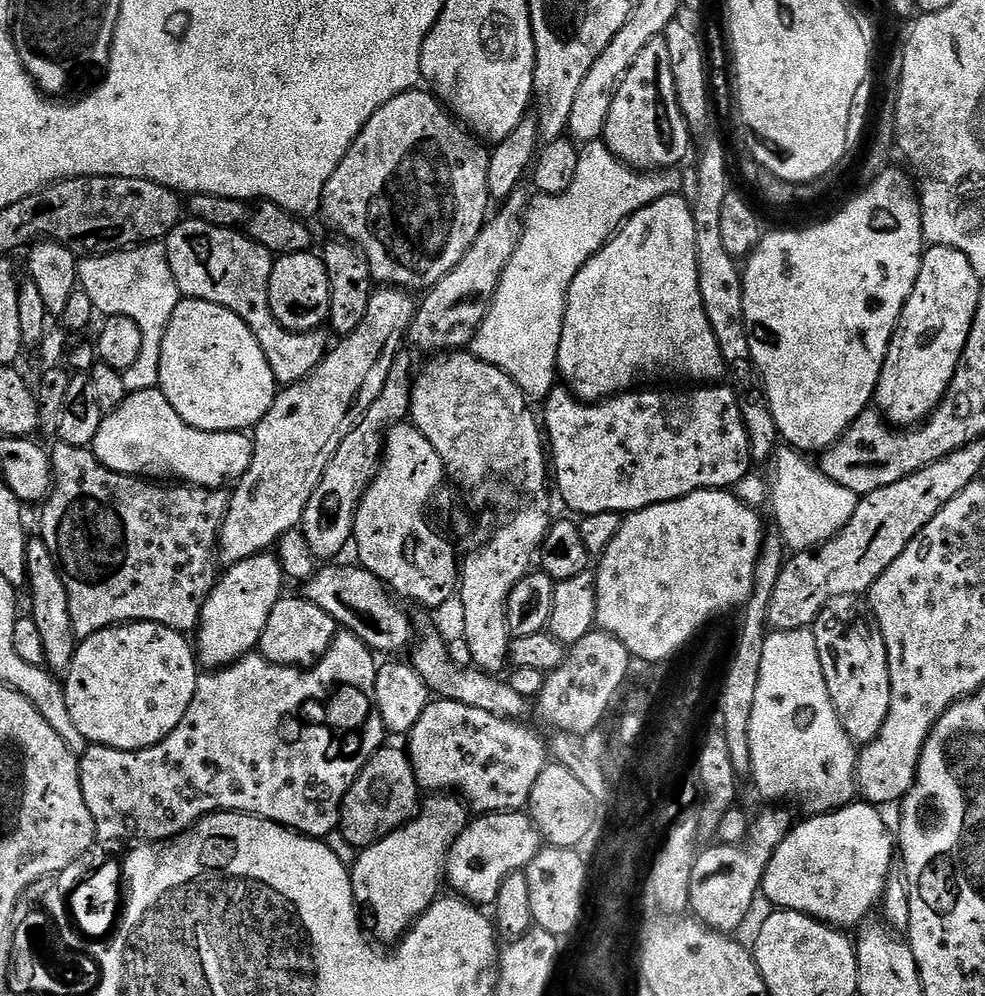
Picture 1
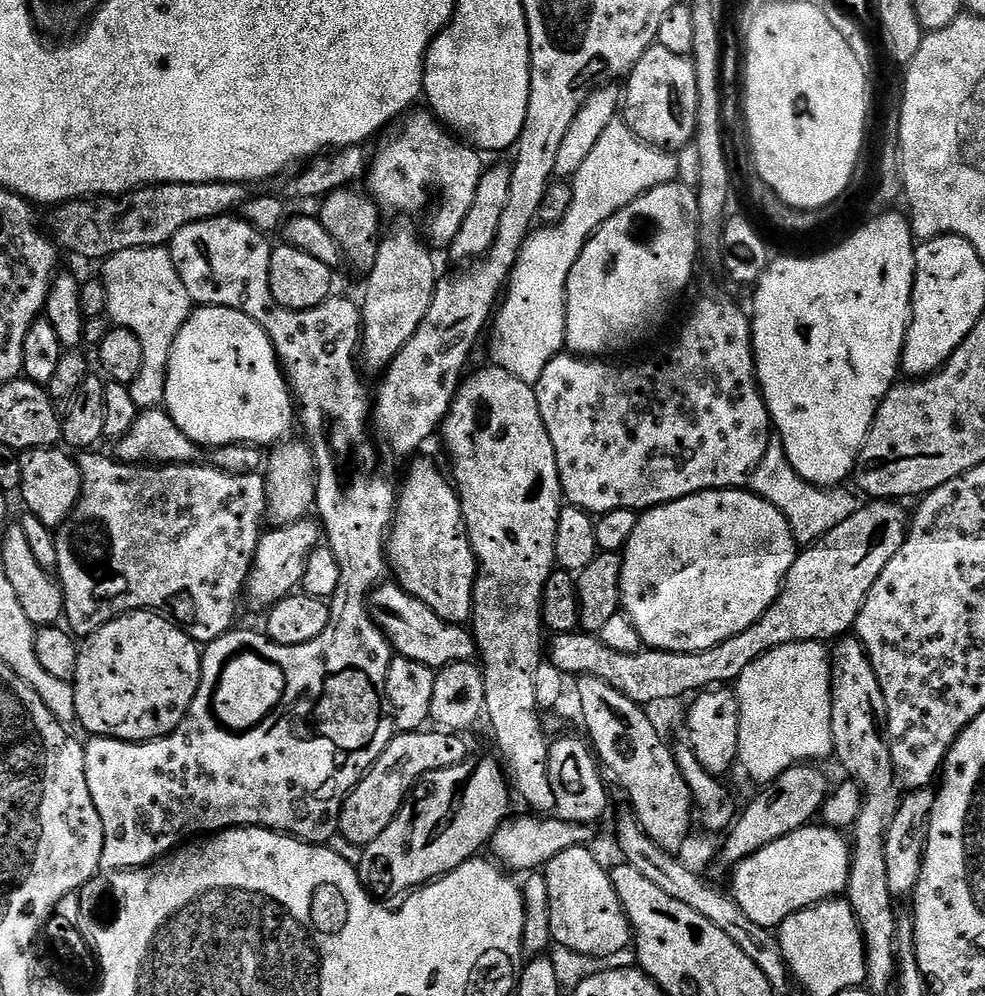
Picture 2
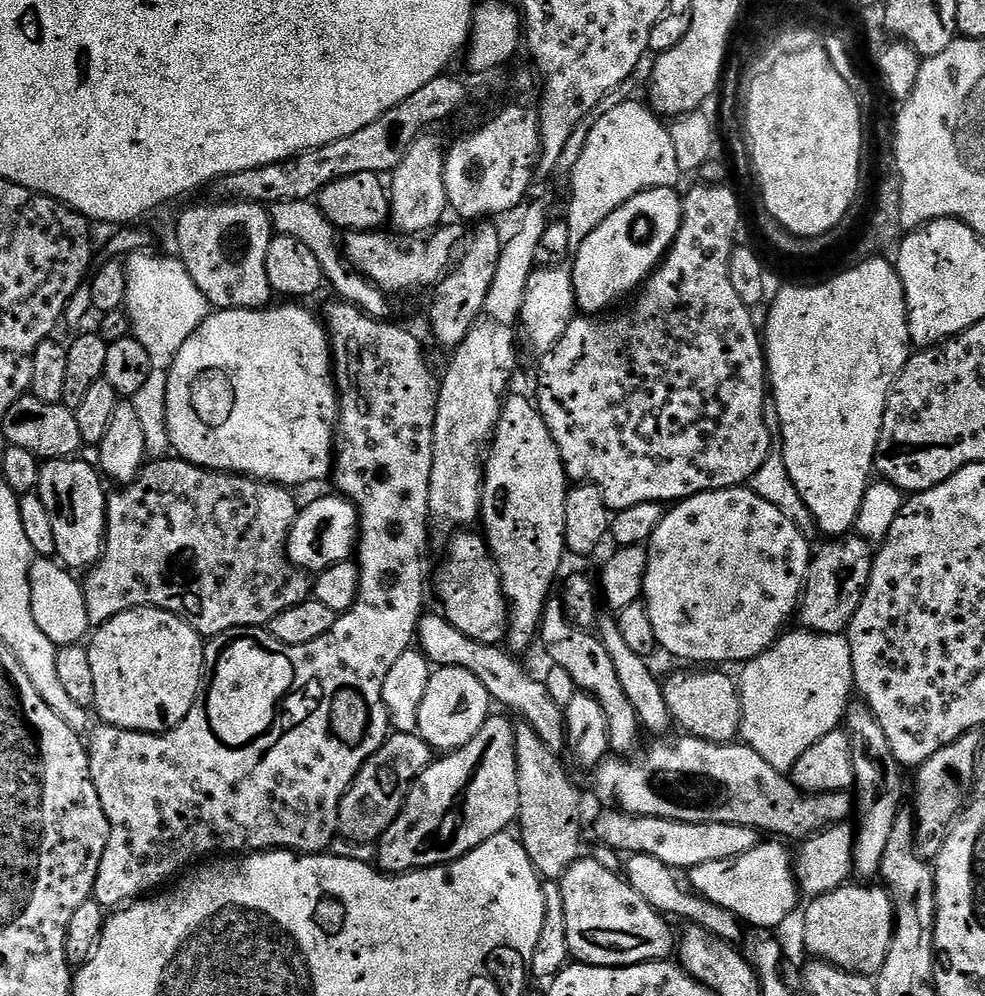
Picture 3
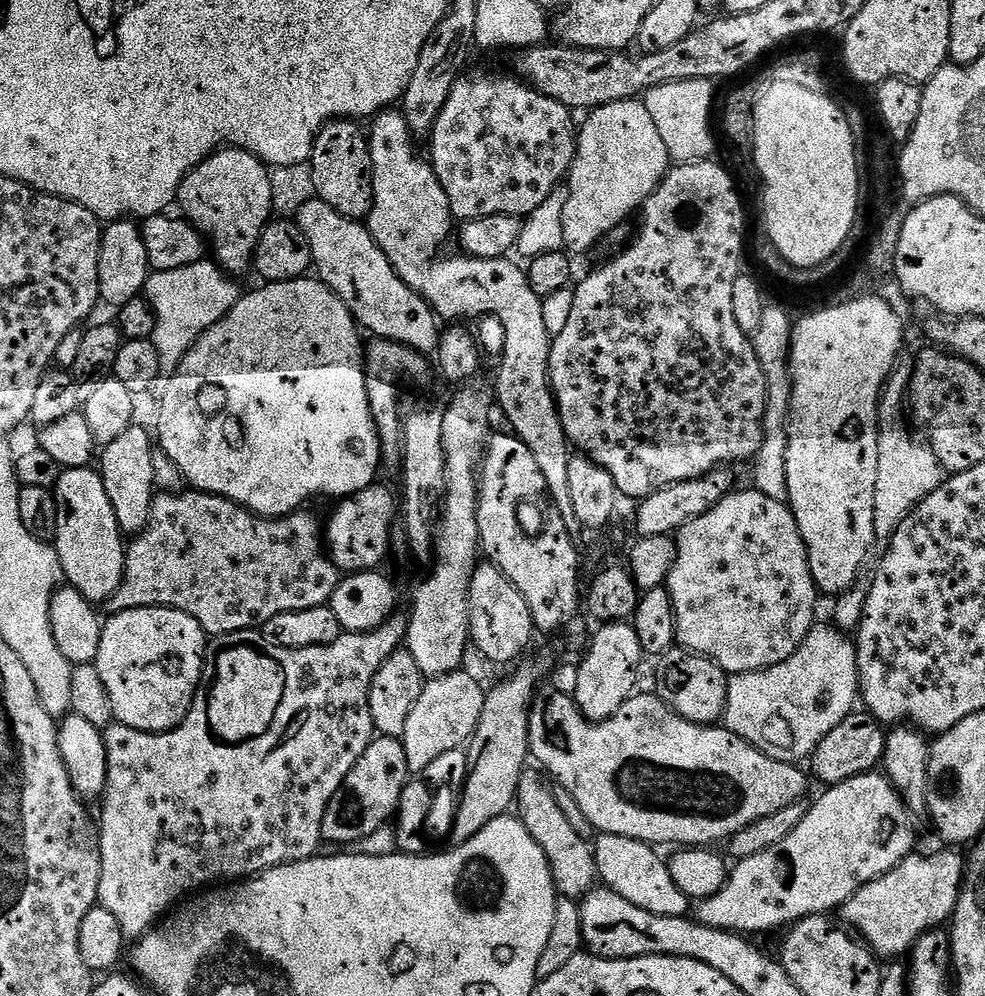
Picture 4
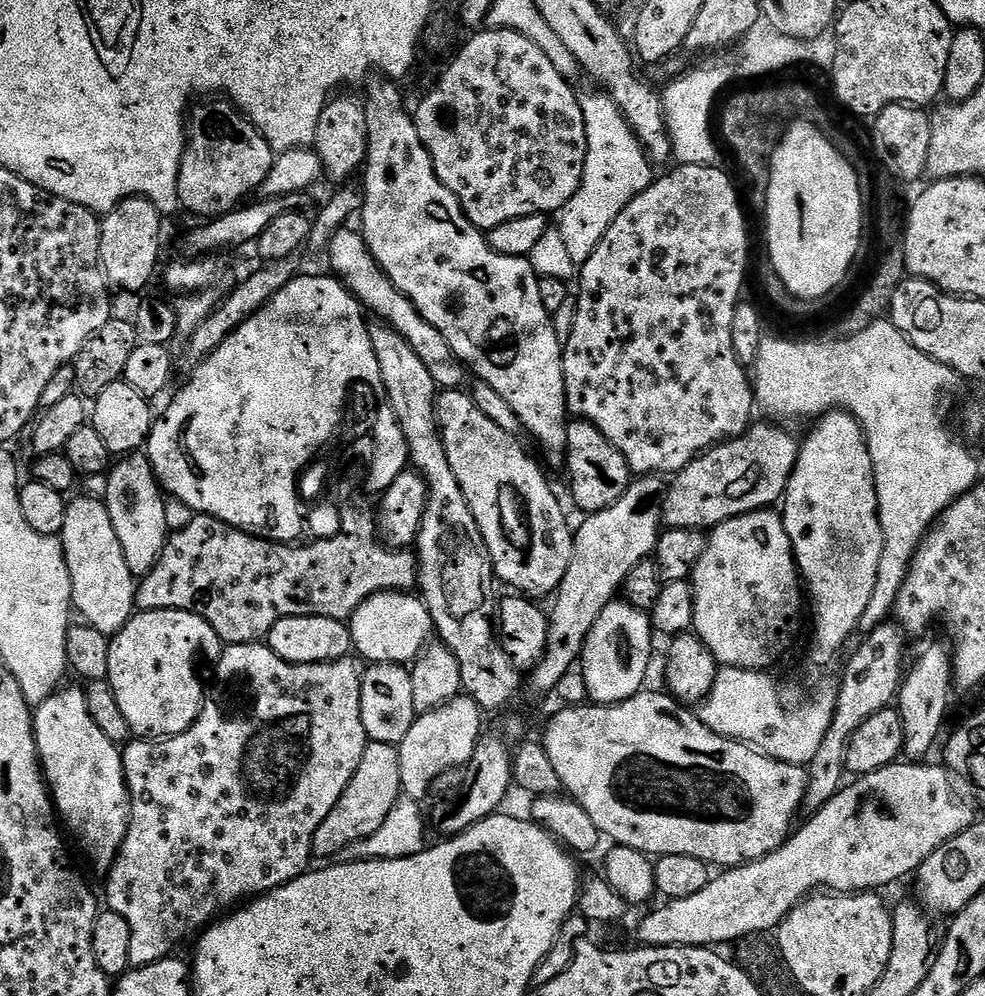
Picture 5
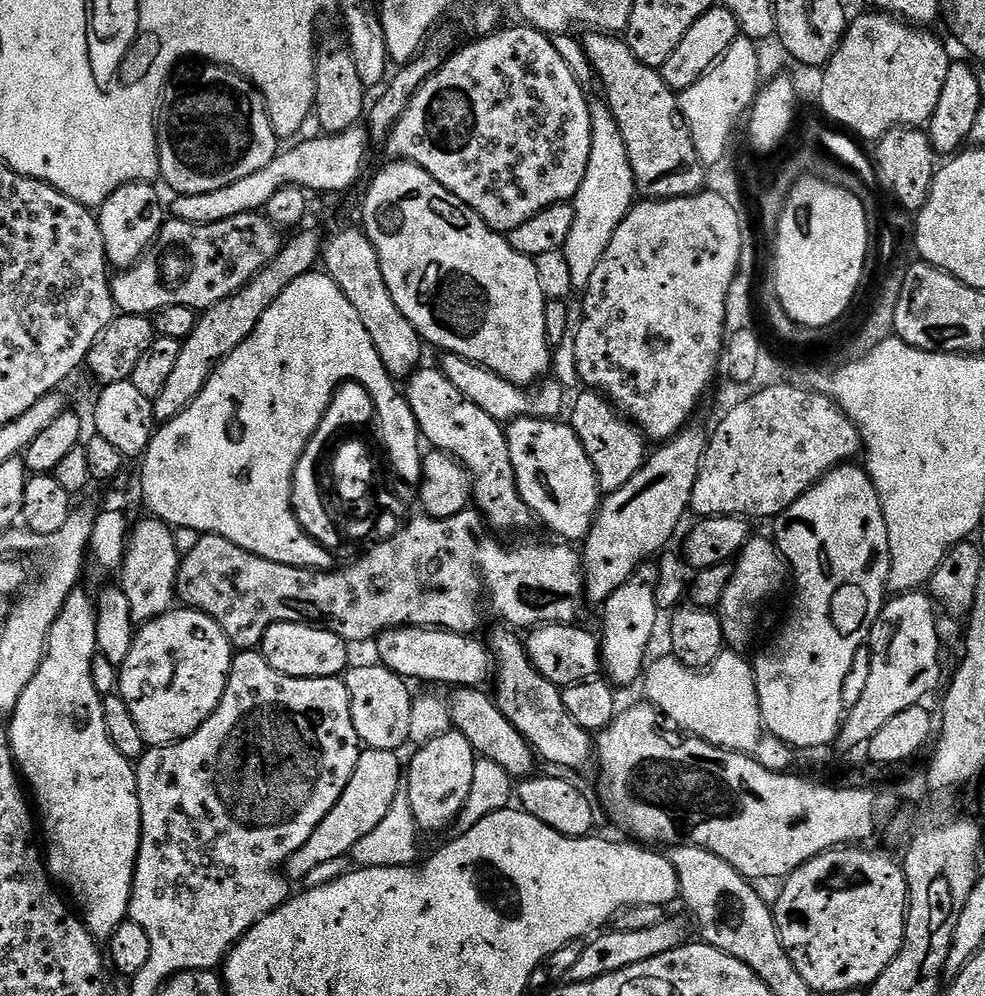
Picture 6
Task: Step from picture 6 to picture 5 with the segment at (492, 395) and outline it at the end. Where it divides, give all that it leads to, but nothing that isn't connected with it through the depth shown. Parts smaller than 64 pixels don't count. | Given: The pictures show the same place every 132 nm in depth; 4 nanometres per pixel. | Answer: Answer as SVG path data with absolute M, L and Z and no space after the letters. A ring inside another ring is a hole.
M348 226L341 228L340 232L334 234L334 238L328 243L326 255L332 263L331 271L371 315L372 312L376 315L373 317L379 323L389 324L395 332L402 334L402 338L406 338L406 342L410 342L414 354L422 358L426 370L430 370L434 382L441 389L463 389L466 368L450 350L450 342L446 342L446 338L442 338L442 334L438 334L438 330L434 330L434 326L430 326L430 322L426 322L426 318L418 314L414 302L410 302L410 298L406 298L406 294L399 292L394 282L390 282L388 275L382 271L378 262L370 254L363 235L359 231L351 232L350 229L351 227Z

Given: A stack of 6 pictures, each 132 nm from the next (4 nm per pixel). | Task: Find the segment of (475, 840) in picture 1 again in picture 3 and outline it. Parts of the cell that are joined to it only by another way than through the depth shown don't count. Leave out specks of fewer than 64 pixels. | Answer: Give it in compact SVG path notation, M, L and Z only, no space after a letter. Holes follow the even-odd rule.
M611 811L602 813L592 824L592 840L596 844L605 844L619 854L649 855L673 870L702 866L702 862L726 862L726 858L738 858L738 854L746 854L762 843L761 833L757 829L738 826L734 822L678 822L670 818L632 816L629 812Z

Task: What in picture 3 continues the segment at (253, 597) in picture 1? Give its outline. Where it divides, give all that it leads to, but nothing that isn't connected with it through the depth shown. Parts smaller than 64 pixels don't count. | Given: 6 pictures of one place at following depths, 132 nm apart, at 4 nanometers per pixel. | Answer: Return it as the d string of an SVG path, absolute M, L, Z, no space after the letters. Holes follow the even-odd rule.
M339 494L320 496L301 507L288 535L288 557L294 566L318 574L343 560L353 559L360 538L360 516L350 500Z

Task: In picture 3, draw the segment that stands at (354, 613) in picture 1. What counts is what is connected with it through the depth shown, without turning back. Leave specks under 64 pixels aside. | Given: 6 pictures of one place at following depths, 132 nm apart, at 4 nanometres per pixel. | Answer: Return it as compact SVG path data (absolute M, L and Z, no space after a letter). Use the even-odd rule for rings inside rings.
M425 614L420 618L418 648L427 656L428 663L436 668L470 670L470 674L474 674L474 678L478 678L478 682L486 686L488 695L499 707L501 704L502 707L509 708L504 709L509 713L517 712L520 715L519 719L529 724L552 752L560 754L565 751L563 711L554 702L554 698L550 698L543 679L536 677L535 680L516 661L519 659L507 647L474 642L474 638L466 638L466 634L462 634L462 630L445 620L443 615Z

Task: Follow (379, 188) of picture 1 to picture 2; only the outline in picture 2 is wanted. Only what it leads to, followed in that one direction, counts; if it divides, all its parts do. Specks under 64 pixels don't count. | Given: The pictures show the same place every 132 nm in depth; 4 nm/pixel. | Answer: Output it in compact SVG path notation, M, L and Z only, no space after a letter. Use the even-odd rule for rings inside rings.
M409 111L403 117L404 125L401 126L400 133L377 156L375 153L371 157L366 173L366 191L376 201L381 213L401 212L404 216L413 216L420 223L419 231L429 245L448 246L462 228L462 221L474 202L474 194L478 194L478 182L486 164L485 161L480 161L482 156L477 149L441 126L431 111L416 111Z

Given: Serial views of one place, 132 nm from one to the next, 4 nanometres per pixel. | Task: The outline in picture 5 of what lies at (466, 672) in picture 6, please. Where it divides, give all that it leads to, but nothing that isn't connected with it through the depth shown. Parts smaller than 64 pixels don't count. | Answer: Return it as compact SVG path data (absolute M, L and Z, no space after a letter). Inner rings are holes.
M379 592L366 598L354 610L350 627L352 647L368 664L411 665L434 636L430 610L419 595L407 592Z

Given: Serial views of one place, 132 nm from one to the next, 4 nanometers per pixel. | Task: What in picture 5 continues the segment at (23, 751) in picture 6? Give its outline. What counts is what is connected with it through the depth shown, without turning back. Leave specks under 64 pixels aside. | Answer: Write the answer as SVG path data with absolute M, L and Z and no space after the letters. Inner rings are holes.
M61 687L34 712L32 725L36 735L36 752L40 755L40 767L52 793L53 805L68 823L67 831L80 839L86 855L101 874L107 873L120 854L120 847L128 833L128 820L132 816L132 804L128 801L128 783L124 777L124 758L121 749L90 718L90 706L86 706L85 689Z

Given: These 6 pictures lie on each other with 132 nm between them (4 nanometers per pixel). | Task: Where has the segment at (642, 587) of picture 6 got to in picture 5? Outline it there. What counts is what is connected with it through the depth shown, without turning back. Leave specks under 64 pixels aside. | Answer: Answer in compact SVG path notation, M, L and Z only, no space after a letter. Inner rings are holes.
M623 598L613 600L598 614L598 622L594 622L586 638L582 657L588 694L597 705L621 704L645 687L644 679L652 664L652 636L654 629L649 613Z

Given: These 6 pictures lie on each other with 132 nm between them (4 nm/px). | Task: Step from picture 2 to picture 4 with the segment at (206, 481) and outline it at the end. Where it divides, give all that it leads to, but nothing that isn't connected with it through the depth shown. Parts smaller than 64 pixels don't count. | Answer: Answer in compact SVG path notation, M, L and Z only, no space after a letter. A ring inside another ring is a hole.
M185 490L183 492L171 493L161 492L152 498L152 509L150 518L146 522L144 531L135 537L136 540L127 545L124 554L124 577L120 583L119 590L107 601L106 608L109 613L115 614L134 610L135 608L173 608L182 610L202 626L202 630L209 637L215 638L225 636L231 632L247 632L249 630L263 629L270 618L278 614L287 612L297 612L298 610L310 610L311 608L325 607L331 601L334 590L339 586L342 573L334 566L334 562L326 555L325 545L322 543L322 528L316 525L314 517L308 510L297 510L289 516L277 516L269 518L267 516L255 516L254 513L236 504L232 500L227 500L221 496L215 496L209 492L197 492L195 490Z

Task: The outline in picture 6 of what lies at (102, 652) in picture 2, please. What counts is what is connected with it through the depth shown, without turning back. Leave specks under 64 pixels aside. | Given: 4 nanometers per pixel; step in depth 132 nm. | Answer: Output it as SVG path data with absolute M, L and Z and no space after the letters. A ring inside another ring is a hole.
M180 606L154 618L149 624L137 627L130 654L126 656L126 662L118 668L118 695L126 702L126 706L130 706L130 715L138 725L145 745L165 748L168 744L185 740L202 726L202 722L206 722L206 718L210 718L210 714L214 714L226 690L233 655L232 643L226 638L222 626L218 626L214 618L196 611L195 608Z

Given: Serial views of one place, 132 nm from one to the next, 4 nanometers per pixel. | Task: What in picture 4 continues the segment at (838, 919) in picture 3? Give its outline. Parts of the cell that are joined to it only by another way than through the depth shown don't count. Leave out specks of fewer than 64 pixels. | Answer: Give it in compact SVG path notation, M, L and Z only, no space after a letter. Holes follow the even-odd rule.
M944 851L948 852L936 852L933 856L919 856L919 854L908 856L885 876L879 876L874 882L859 888L839 909L838 916L841 916L839 919L867 944L877 957L900 958L900 955L903 957L911 953L919 936L939 929L951 921L952 912L956 909L956 903L960 897L960 887L964 884L966 860L963 855L960 857L956 853L959 851Z

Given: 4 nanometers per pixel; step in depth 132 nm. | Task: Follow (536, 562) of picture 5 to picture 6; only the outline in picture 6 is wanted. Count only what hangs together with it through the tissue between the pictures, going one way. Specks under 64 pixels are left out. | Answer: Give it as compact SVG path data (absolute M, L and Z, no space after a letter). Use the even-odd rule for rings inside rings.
M439 367L417 368L407 377L406 384L408 405L418 422L421 437L427 443L429 440L435 451L446 452L463 464L472 477L472 500L489 525L504 533L534 524L532 512L516 485L514 462L510 462L510 446L501 421L490 418L486 410L474 406L474 402L470 402L466 394L461 394L458 386L454 386Z

